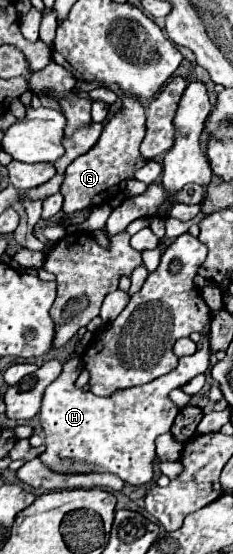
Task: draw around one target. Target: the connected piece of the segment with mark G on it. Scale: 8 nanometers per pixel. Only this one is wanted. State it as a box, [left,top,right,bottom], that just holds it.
[60,84,148,213]

